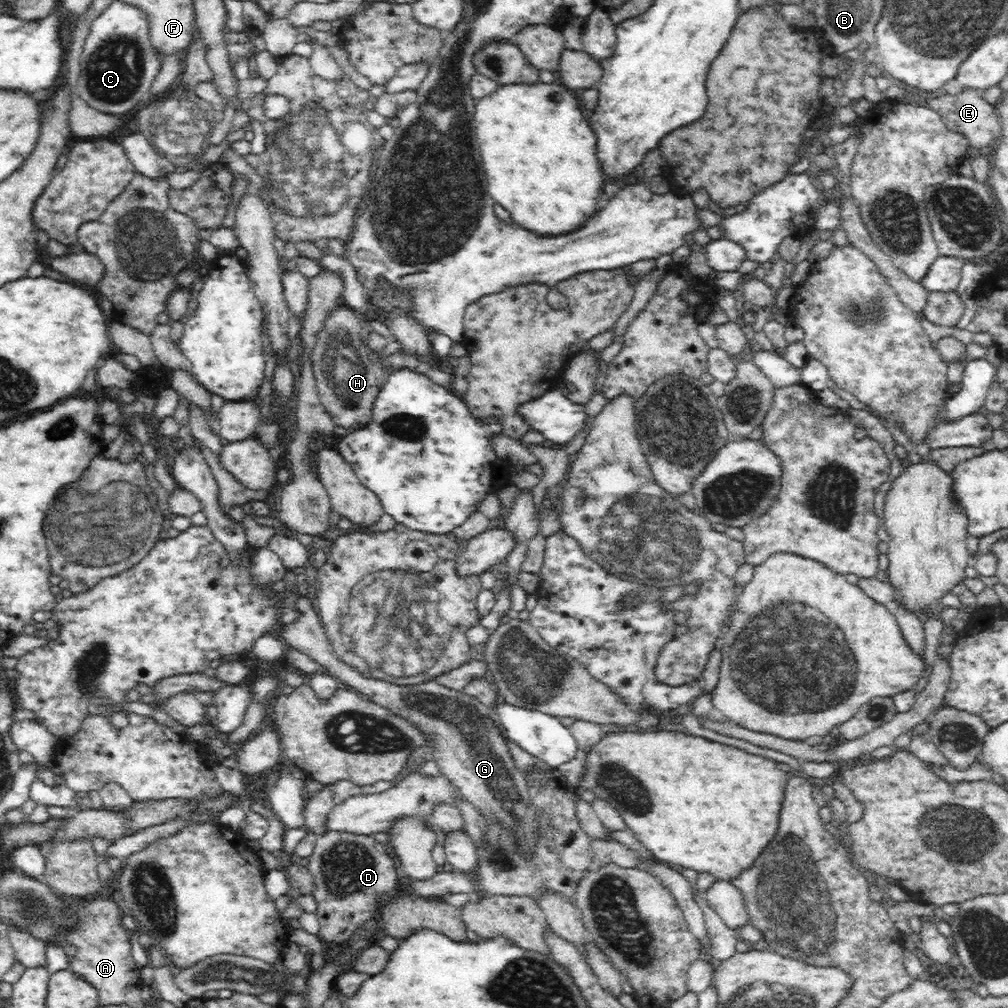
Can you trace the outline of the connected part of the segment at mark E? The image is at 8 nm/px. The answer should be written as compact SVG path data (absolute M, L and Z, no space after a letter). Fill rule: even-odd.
M960 90L955 95L944 95L937 100L930 101L934 109L939 112L943 123L952 131L961 134L969 142L972 153L988 148L995 143L996 138L1000 138L1001 122L995 113L995 107L988 103L982 92L978 90Z

